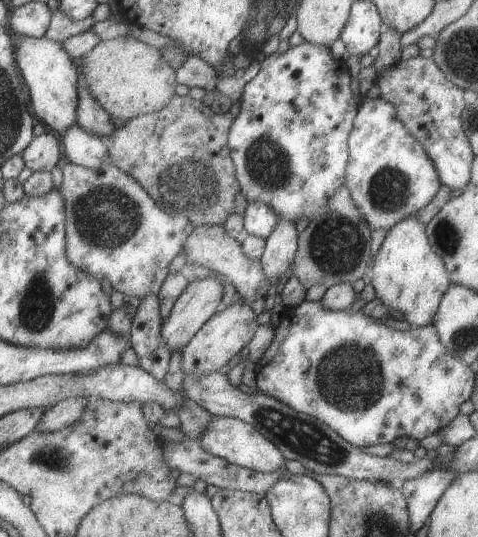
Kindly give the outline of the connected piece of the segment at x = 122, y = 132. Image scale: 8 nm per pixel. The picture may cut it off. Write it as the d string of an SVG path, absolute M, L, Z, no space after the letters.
M175 94L159 111L128 119L123 127L116 129L107 144L109 161L127 175L132 175L161 211L170 214L182 212L185 219L197 226L223 225L229 215L235 213L235 201L240 193L240 183L227 145L233 121L231 112L218 114L201 100Z

